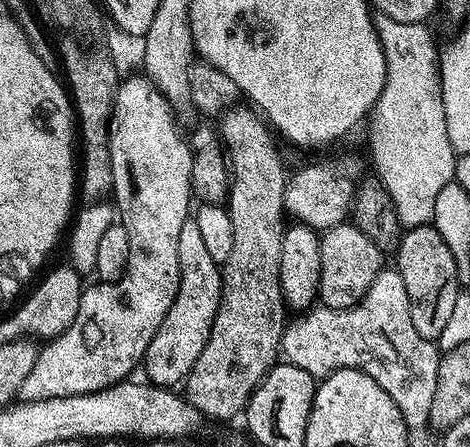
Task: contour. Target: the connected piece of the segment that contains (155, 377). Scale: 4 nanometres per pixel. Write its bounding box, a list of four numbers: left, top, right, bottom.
[143,219,221,387]

